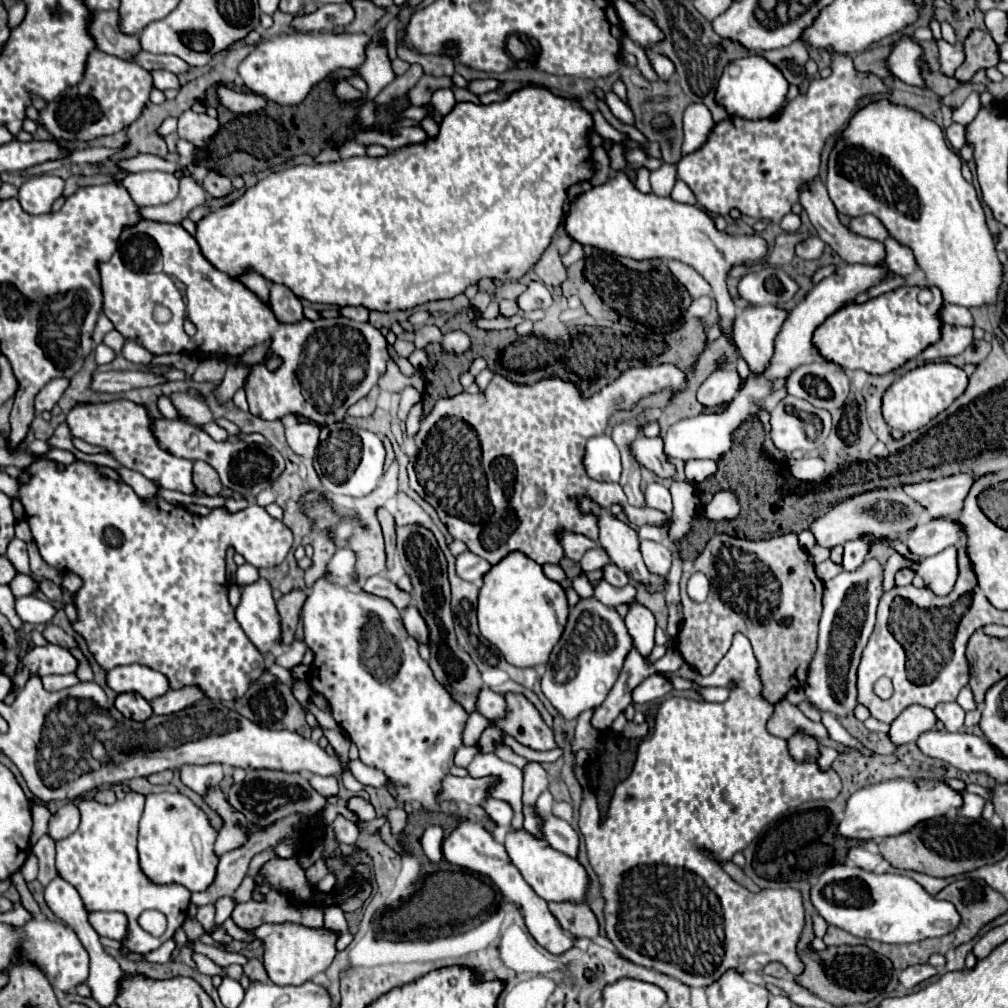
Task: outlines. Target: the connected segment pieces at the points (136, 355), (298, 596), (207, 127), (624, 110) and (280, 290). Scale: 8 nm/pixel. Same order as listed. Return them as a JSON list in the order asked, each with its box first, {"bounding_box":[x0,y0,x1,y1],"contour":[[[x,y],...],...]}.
[{"bounding_box":[121,339,153,364],"contour":[[[129,339],[125,340],[121,354],[125,359],[135,364],[149,364],[153,359],[153,355],[145,348],[141,348],[141,344]]]},{"bounding_box":[277,590,307,644],"contour":[[[293,590],[277,602],[277,612],[279,612],[279,618],[281,618],[281,644],[293,642],[299,612],[301,612],[301,606],[305,602],[305,596],[307,596],[305,592]]]},{"bounding_box":[177,110,219,146],"contour":[[[193,110],[183,112],[177,122],[179,138],[195,146],[203,146],[217,132],[217,128],[219,128],[217,118],[211,118],[207,114],[195,114]]]},{"bounding_box":[605,92,635,124],"contour":[[[607,92],[607,96],[605,96],[607,100],[607,106],[609,106],[609,110],[613,112],[613,116],[615,118],[619,118],[623,124],[635,124],[635,116],[633,116],[633,112],[631,112],[631,108],[627,106],[627,104],[623,104],[619,98],[617,98],[617,94],[613,94],[613,92]]]},{"bounding_box":[269,282,303,322],"contour":[[[269,282],[269,306],[279,322],[299,322],[303,318],[301,300],[283,284]]]}]

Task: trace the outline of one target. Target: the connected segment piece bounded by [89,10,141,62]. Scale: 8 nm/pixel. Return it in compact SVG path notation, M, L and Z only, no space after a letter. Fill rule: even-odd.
M117 10L95 12L89 30L101 52L117 56L127 62L133 62L133 56L137 56L137 52L141 52L139 34L129 36L129 34L121 32L119 24L121 24L121 18L119 18Z

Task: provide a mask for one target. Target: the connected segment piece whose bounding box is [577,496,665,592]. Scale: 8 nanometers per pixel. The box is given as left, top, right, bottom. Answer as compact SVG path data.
M579 496L577 498L577 508L581 514L591 514L597 518L597 526L599 526L599 538L601 538L601 546L609 552L611 556L611 562L615 566L619 566L621 570L625 570L633 580L637 582L643 582L649 590L653 592L663 592L665 590L665 578L663 576L655 576L651 574L645 564L643 564L643 558L641 558L641 550L639 550L639 536L637 532L631 528L631 524L619 520L617 516L613 516L609 512L609 508L601 508L601 504L597 504L593 498L589 496Z

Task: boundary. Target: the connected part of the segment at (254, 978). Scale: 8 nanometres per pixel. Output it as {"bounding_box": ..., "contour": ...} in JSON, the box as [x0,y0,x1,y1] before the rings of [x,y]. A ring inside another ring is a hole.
{"bounding_box":[243,958,269,982],"contour":[[[251,958],[251,960],[243,966],[243,970],[245,970],[245,976],[247,976],[251,982],[267,982],[267,980],[269,980],[263,964],[261,964],[259,960],[255,960],[255,958]]]}

